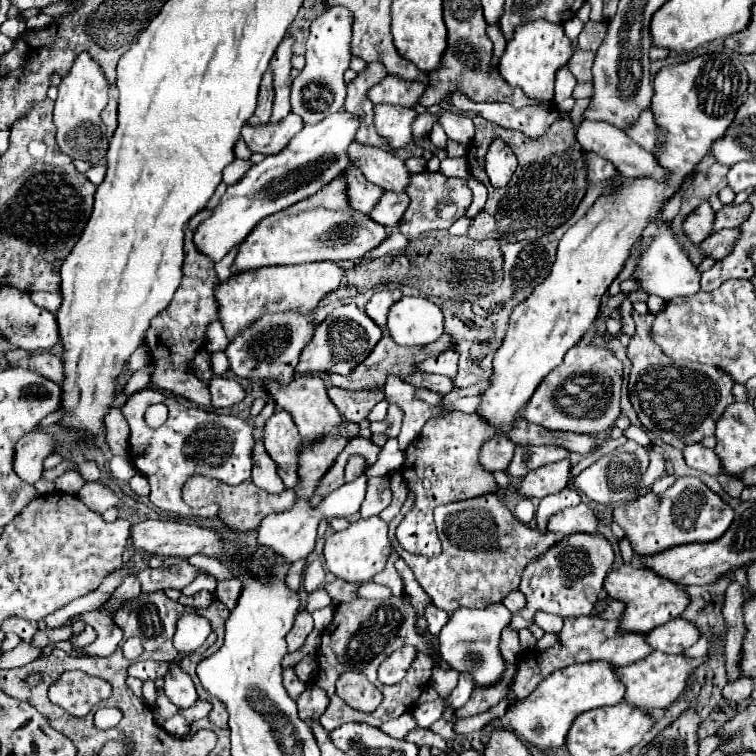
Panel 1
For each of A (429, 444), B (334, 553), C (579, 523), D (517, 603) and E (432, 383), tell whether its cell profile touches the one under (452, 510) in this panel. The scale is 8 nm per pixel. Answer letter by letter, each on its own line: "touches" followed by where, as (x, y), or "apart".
A: touches (406, 549)
B: touches (389, 537)
C: touches (555, 532)
D: touches (509, 593)
E: apart

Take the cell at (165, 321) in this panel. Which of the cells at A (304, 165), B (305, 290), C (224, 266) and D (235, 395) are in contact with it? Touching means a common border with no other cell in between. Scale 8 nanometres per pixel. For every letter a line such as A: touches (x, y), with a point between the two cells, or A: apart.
A: touches (200, 251)
B: touches (217, 300)
C: touches (216, 273)
D: touches (210, 394)

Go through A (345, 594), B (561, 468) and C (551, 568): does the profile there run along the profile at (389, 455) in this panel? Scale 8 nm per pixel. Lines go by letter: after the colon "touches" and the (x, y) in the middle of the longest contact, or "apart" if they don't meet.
A: apart
B: apart
C: apart

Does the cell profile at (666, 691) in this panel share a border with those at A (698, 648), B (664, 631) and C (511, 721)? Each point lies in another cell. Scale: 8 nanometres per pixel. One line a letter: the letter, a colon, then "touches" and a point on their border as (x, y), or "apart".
A: touches (693, 657)
B: touches (667, 653)
C: touches (622, 683)

